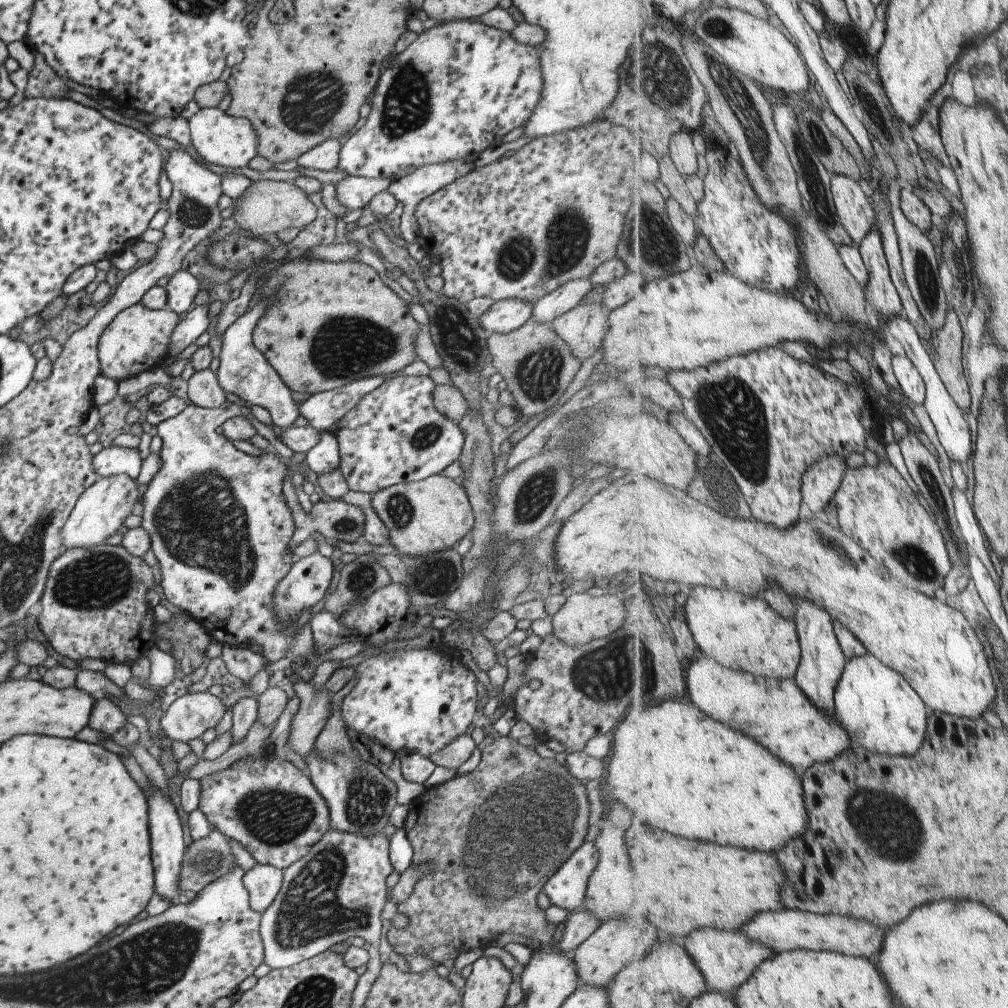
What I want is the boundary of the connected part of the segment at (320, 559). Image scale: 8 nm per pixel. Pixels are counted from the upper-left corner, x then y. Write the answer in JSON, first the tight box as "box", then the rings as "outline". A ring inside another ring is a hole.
{"box":[274,552,332,627],"outline":[[[317,552],[295,561],[289,572],[278,581],[274,588],[274,613],[276,620],[281,622],[280,625],[288,627],[291,623],[295,623],[301,608],[307,608],[307,606],[311,608],[316,602],[319,602],[325,596],[325,590],[329,586],[332,574],[332,560]]]}

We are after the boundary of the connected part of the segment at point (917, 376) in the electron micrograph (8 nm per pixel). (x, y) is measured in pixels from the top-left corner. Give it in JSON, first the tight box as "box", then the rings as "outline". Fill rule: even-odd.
{"box":[892,354,927,404],"outline":[[[897,354],[892,361],[893,372],[905,396],[915,404],[924,404],[927,396],[926,382],[919,369],[907,354]]]}

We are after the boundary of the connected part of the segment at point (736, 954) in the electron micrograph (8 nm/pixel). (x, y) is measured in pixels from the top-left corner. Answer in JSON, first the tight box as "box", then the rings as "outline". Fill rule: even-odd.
{"box":[685,928,777,994],"outline":[[[703,928],[699,932],[693,932],[685,940],[685,948],[692,956],[697,968],[703,973],[709,991],[734,994],[735,991],[748,982],[767,959],[777,955],[772,949],[760,942],[755,942],[739,931],[715,930],[715,928]]]}

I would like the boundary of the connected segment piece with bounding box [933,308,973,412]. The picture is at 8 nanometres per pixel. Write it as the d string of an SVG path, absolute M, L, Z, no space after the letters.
M948 310L945 326L936 334L935 366L947 390L964 412L971 410L971 392L963 370L963 330L959 316Z

